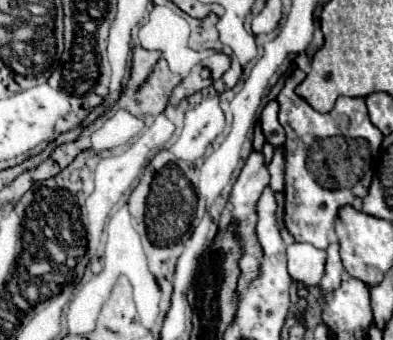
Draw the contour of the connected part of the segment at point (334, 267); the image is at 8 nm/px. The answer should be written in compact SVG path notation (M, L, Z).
M331 243L329 249L327 249L325 275L323 275L321 283L319 283L325 297L327 297L333 289L339 287L339 283L341 283L341 273L343 273L343 267L341 267L341 259L339 259L339 245L337 245L337 243Z

